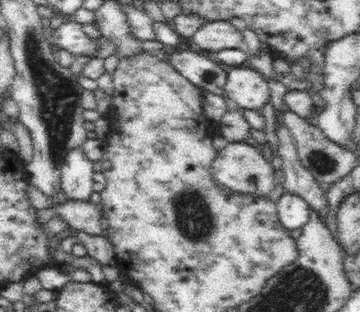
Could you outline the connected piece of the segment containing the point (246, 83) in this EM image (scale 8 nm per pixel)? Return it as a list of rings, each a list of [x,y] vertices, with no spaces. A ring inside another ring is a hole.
[[[246,67],[227,68],[225,97],[240,109],[260,110],[271,98],[268,80],[258,70]]]

